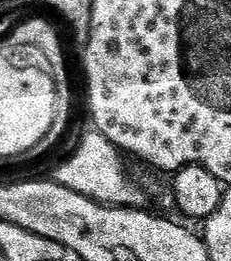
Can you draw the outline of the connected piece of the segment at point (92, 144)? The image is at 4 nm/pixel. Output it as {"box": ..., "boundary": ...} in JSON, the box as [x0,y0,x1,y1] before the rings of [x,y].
{"box":[55,131,146,208],"boundary":[[[87,131],[81,137],[76,153],[57,169],[55,182],[106,206],[143,208],[146,205],[146,195],[138,184],[129,181],[122,153],[99,131]]]}

